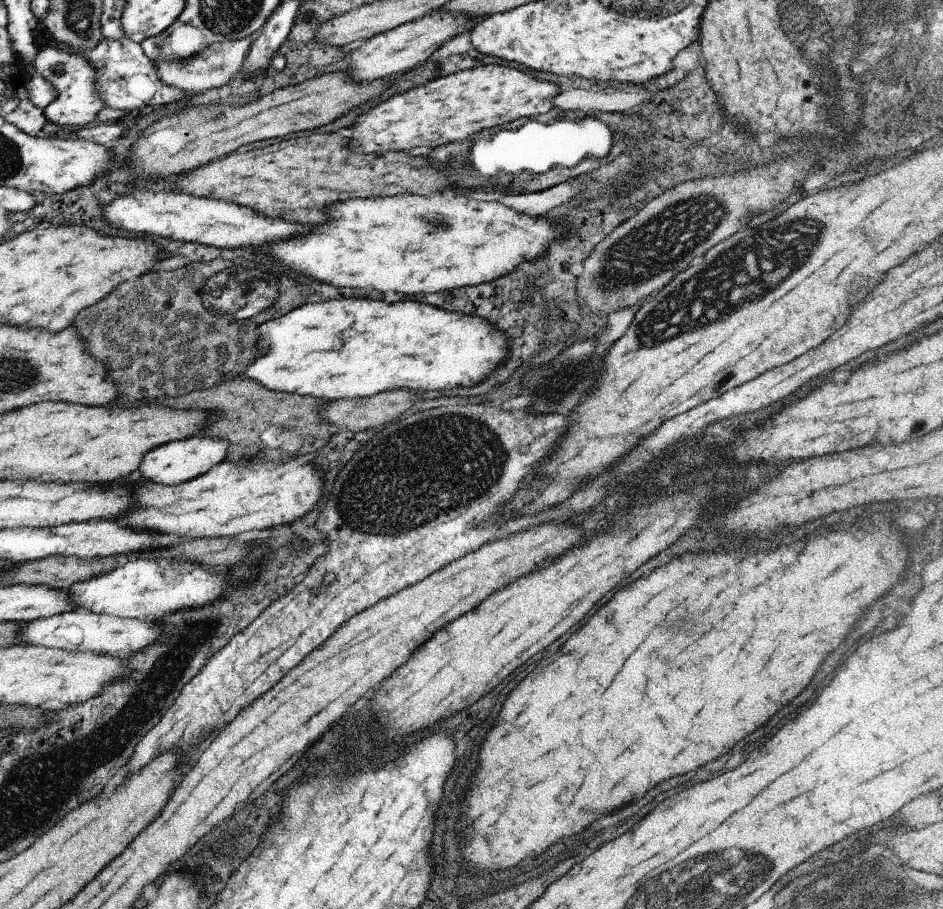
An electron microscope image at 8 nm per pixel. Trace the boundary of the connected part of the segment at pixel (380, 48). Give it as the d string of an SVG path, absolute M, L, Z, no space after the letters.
M446 10L434 11L424 18L397 26L386 32L377 34L371 39L366 39L356 48L348 48L342 63L339 63L337 70L344 70L354 82L372 82L378 78L389 78L402 75L412 68L422 66L432 55L438 53L442 44L466 33L469 33L478 18L468 18L466 14L450 14Z

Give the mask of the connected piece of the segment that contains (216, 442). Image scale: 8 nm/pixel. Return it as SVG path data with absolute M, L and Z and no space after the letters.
M204 435L171 441L149 451L143 457L137 474L142 476L145 481L155 484L178 485L204 475L210 468L223 463L227 456L228 446L229 443L225 439L206 437Z

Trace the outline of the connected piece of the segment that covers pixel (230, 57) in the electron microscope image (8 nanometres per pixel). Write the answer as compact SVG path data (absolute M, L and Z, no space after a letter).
M238 40L238 42L221 42L212 43L204 52L180 62L180 60L156 60L156 70L158 70L158 78L174 88L180 88L184 92L190 92L195 95L211 88L223 88L238 74L243 66L243 62L247 58L248 40Z

